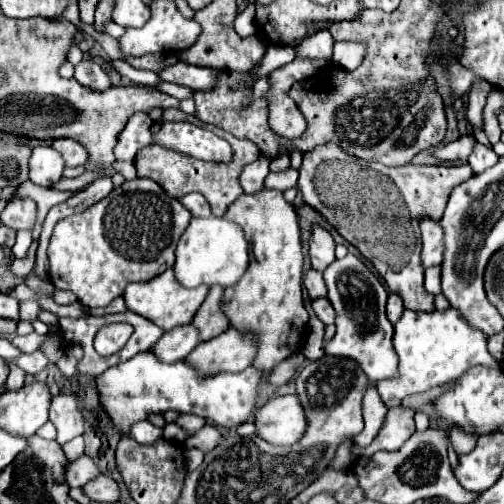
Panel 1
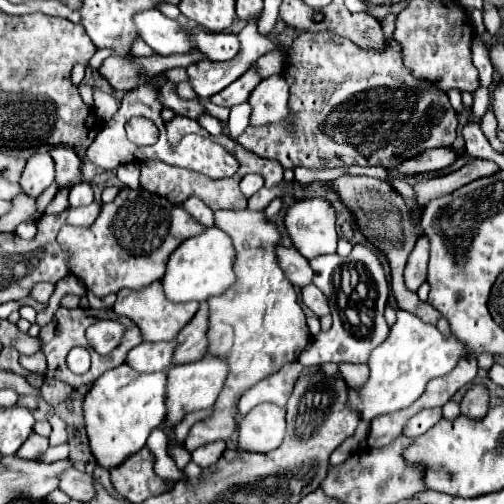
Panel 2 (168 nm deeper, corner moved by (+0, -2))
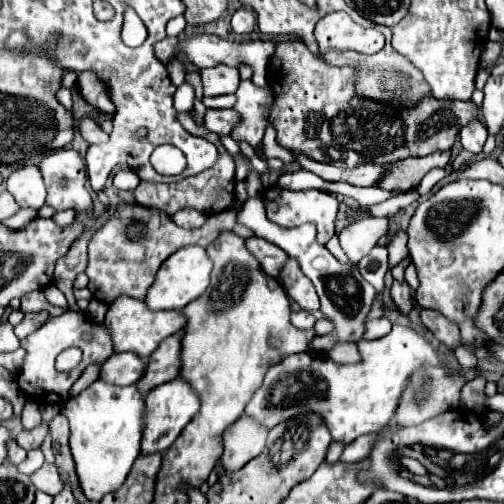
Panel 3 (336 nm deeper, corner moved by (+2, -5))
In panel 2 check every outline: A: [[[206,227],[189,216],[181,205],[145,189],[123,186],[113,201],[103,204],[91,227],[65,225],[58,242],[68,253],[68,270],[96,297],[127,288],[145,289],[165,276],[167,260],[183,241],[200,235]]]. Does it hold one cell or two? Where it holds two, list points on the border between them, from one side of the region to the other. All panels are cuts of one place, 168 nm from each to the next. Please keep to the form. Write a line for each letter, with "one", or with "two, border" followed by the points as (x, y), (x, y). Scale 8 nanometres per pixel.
A: one

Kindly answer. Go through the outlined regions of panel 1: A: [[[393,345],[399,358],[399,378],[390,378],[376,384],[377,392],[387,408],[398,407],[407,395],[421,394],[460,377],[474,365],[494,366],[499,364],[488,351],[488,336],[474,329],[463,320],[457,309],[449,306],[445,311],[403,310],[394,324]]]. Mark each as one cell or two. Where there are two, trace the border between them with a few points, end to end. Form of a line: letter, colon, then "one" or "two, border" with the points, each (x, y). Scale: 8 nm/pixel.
A: one

